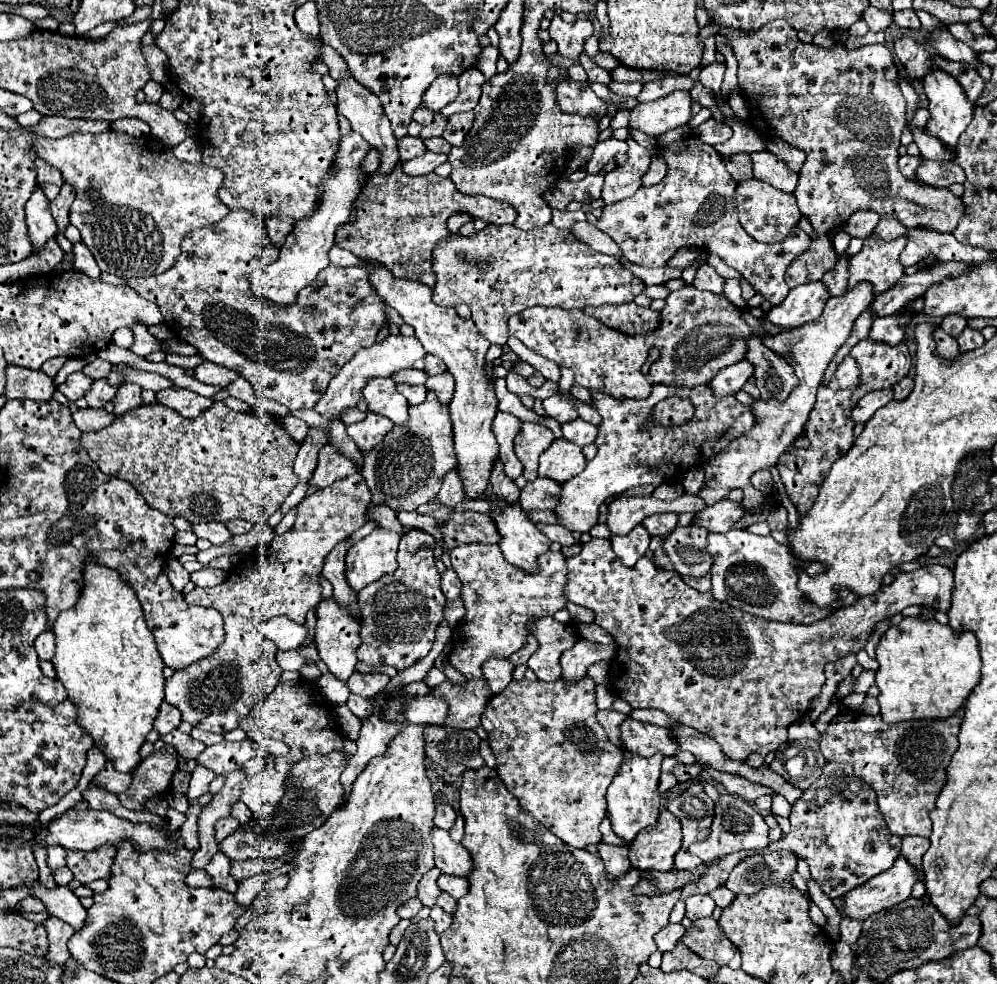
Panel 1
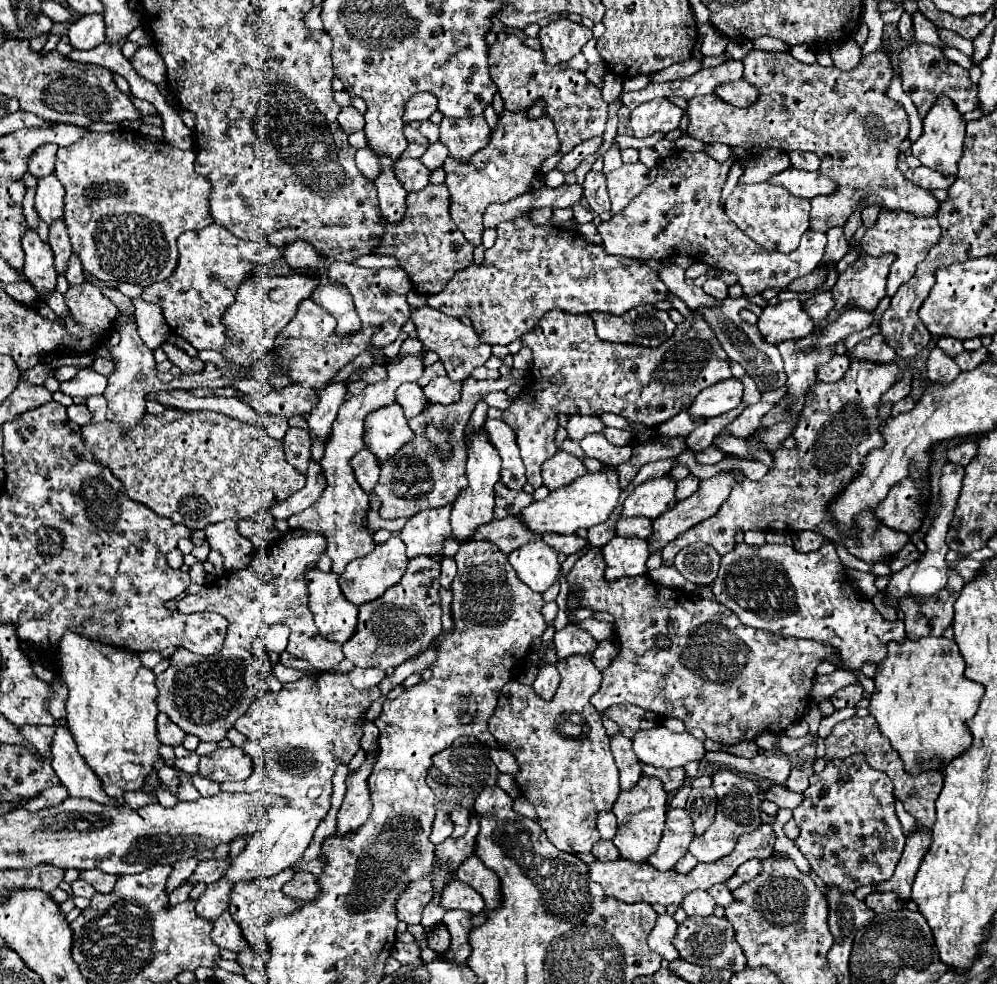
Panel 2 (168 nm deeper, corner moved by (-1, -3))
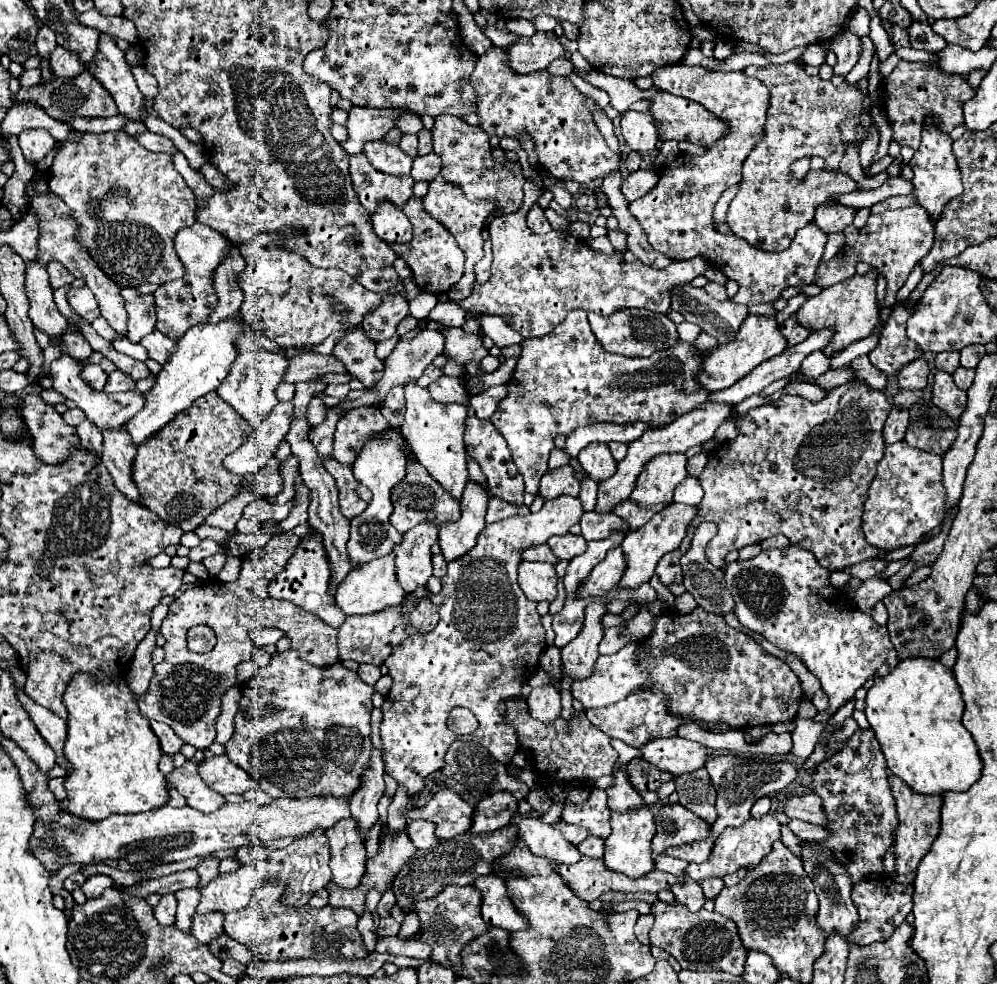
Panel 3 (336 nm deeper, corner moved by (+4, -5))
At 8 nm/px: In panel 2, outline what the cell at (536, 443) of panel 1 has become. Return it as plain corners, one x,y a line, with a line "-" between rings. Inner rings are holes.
563,310
545,314
541,326
533,330
533,334
525,334
521,342
533,350
533,398
515,398
513,404
503,410
503,420
517,434
521,458
527,468
527,482
533,488
543,484
541,466
557,452
557,446
553,446
557,414
594,416
613,412
629,422
659,426
689,408
701,390
731,378
729,356
721,350
713,330
709,330
709,324
699,314
695,314
693,320
683,320
669,342
657,348
643,348
643,354
637,354
633,346
601,342
589,314
569,314

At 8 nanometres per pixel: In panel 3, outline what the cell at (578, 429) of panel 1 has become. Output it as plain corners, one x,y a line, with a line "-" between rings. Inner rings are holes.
588,444
578,456
580,466
594,482
602,482
616,472
616,460
606,444

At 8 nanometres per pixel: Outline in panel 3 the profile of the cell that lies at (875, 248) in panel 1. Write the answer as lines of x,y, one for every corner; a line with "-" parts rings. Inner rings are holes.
872,268
868,274
856,274
848,280
842,280
834,286
824,288
818,296
808,298
808,302
796,312
798,322
810,330
818,328
832,328
836,334
832,342
824,348
826,356
832,356
832,352
846,348
848,344
862,340
870,336
878,322
878,306
876,306
876,280
878,280
878,268

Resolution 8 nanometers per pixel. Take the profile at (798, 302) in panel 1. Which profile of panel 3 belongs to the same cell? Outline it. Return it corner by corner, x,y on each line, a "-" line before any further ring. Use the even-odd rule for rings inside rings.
750,314
744,320
744,324
740,326
740,332
734,340
730,340
726,344
718,344
718,348
714,352
704,352
704,370
702,370
702,374
698,374
698,382
710,392
730,388
734,382
744,378
750,370
754,370
764,360
784,352
786,346
788,346
788,340
784,340
776,318

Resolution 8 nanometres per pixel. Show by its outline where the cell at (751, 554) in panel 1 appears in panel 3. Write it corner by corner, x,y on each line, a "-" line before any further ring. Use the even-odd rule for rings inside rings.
788,546
784,550
764,550
756,558
736,560
724,566
724,582
732,598
736,600
736,618
748,630
762,634
768,642
772,642
780,650
788,650
796,654
822,682
822,690
830,698
830,708
826,712
818,712
816,720
828,720
842,704
854,698
854,692
876,672
886,674
890,668
898,664
896,648
892,648
888,628
880,626
866,616
856,606
850,606
848,596
840,594
838,588
830,584
830,572
814,560
812,552

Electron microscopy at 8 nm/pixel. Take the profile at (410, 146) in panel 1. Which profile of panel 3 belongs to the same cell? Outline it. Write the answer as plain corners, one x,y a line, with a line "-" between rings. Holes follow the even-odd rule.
404,134
404,136
402,136
402,142
400,142
400,148
402,148
408,156
416,158
416,156
418,156
418,152
416,152
416,148
418,148
418,138
416,138
414,134

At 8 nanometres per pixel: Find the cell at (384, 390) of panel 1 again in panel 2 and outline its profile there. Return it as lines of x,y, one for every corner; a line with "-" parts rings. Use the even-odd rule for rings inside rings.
397,404
387,406
377,414
365,418
365,448
379,460
379,464
393,458
407,442
413,440
413,430
409,428
401,408

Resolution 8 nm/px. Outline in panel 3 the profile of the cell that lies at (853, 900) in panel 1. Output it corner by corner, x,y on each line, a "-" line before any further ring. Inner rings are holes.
898,776
890,778
890,788
896,800
896,812
900,818
900,824
896,828
896,840
894,840
894,854
896,854
896,874
912,874
916,866
920,864
922,856
930,850
932,842
938,836
940,830
940,796
924,796
918,792
912,792

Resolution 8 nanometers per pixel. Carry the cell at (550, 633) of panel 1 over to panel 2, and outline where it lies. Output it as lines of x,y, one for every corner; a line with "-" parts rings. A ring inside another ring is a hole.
545,664
545,666
539,666
539,674
537,674
537,680
533,682
533,690
543,700
551,700
557,692
559,682
561,682
561,676
559,676
557,668
553,664

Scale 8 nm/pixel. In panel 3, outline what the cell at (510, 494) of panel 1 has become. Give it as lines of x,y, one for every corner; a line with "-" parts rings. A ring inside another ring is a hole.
490,496
490,504
488,504
488,514
486,514
486,522
498,522
506,516
514,516
514,514
528,514
530,508
526,504
508,504
496,496

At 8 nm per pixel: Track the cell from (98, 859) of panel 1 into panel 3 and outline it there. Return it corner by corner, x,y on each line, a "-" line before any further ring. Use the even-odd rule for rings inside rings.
96,874
96,876
90,876
84,886
82,886
82,892
86,898
96,898
100,896
108,886
112,886
112,878
110,876
104,876
104,874

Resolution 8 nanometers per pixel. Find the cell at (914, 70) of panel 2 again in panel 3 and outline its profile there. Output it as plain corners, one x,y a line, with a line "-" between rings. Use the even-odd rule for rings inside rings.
900,60
898,66
886,78
882,78
880,88
886,106
886,116
892,122
894,130
892,140
900,142
902,146
912,146
914,150
918,148
926,116
932,116
944,132
950,132
954,126
964,122
962,104
974,96
974,88
962,76
936,72
936,68
928,68
926,62
908,60

